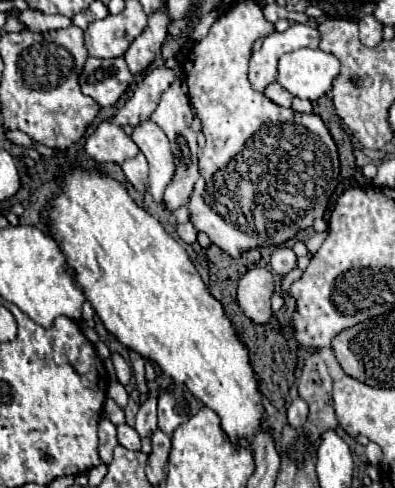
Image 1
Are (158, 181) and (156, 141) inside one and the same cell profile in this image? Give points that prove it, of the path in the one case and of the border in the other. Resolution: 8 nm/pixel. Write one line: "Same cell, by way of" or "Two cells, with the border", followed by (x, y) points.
Same cell, by way of (162, 161)

